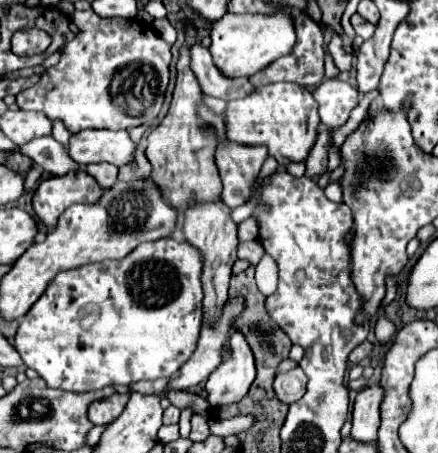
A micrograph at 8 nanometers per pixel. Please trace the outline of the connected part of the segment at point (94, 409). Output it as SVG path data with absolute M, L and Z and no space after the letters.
M112 394L104 400L94 400L88 408L88 418L94 424L110 424L122 414L128 398L130 394Z

